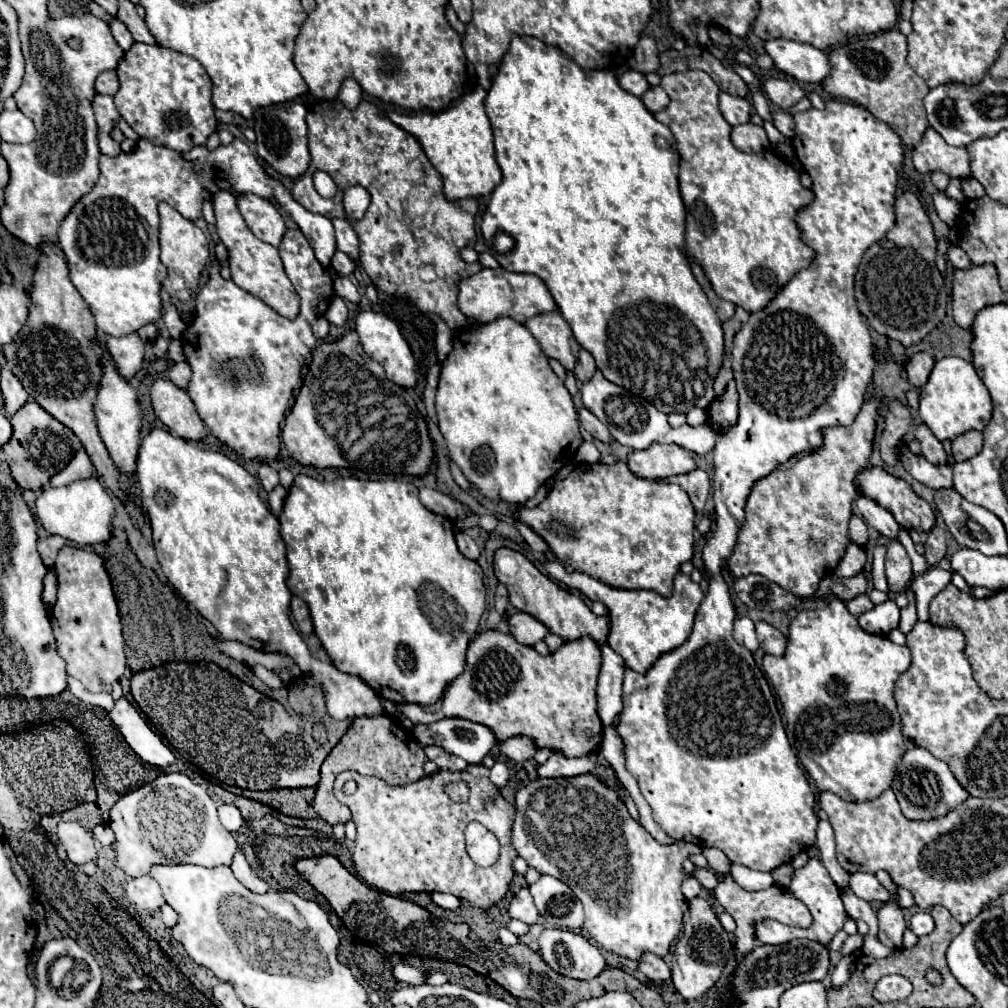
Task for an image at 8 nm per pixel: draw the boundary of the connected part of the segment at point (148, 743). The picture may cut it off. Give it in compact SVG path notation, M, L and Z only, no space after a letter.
M119 698L115 702L115 708L109 712L109 716L141 760L157 768L167 768L173 764L173 752L161 742L161 738L147 726L147 722L125 698Z

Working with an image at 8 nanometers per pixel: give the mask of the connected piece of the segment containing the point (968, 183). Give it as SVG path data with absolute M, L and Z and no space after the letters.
M963 178L961 180L961 188L963 188L963 194L967 200L973 200L973 198L981 198L985 194L983 186L975 180L975 178Z

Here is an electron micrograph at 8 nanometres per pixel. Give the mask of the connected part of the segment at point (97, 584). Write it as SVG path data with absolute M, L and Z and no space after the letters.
M65 546L59 550L55 572L59 592L57 602L51 608L51 626L57 648L67 662L67 672L69 676L81 680L81 684L91 692L111 692L111 684L123 676L127 664L117 602L103 566L103 558L95 552Z

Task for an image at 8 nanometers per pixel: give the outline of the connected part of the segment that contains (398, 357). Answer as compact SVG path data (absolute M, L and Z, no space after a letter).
M361 312L355 320L355 328L357 328L357 334L359 334L359 340L361 340L361 346L365 350L365 354L373 360L377 360L387 378L393 380L397 386L403 386L403 388L413 388L415 382L417 382L417 370L415 370L415 358L411 354L411 348L407 344L407 340L403 338L399 326L385 314L377 314L377 312Z

